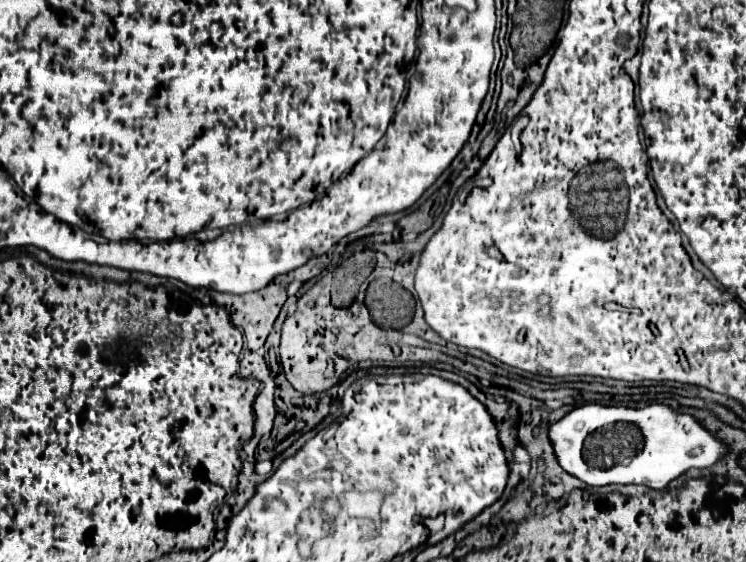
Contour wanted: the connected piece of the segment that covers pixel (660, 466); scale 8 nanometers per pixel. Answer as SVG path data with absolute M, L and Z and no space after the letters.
M585 404L555 422L547 436L559 466L589 486L645 484L661 490L689 468L713 466L727 452L725 444L705 432L693 416L677 414L665 404L645 408Z

